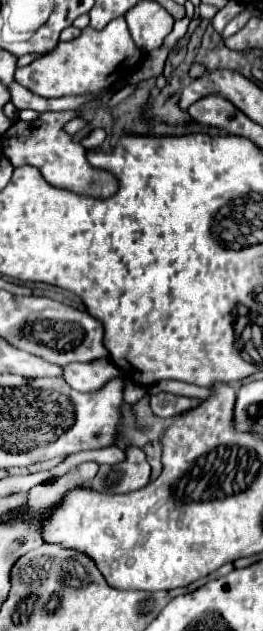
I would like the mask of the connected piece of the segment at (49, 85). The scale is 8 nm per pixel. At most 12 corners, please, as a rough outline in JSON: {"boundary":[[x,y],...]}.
{"boundary":[[120,16],[18,68],[44,98],[97,95],[140,52]]}

